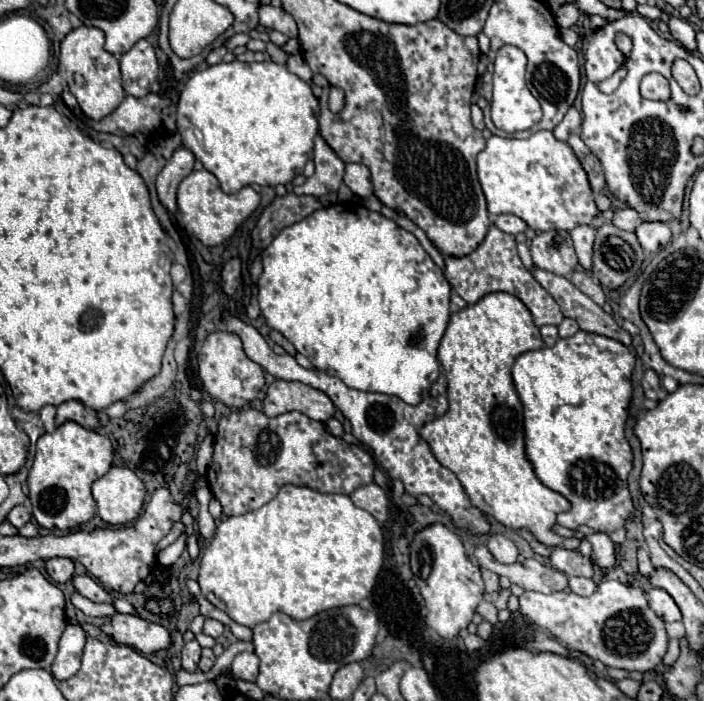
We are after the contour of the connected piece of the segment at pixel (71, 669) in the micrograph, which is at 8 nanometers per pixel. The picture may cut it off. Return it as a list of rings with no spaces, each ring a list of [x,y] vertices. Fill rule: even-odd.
[[[69,624],[61,636],[59,652],[53,662],[53,676],[57,680],[67,680],[81,668],[81,654],[85,646],[85,630],[79,624]]]

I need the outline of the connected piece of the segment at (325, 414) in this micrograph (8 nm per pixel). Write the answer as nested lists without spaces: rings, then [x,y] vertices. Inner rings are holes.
[[[275,380],[267,388],[267,396],[263,400],[263,412],[267,416],[279,416],[279,414],[285,414],[291,410],[303,412],[305,416],[309,416],[313,420],[327,422],[333,416],[335,406],[327,394],[323,394],[321,390],[315,390],[303,382]]]

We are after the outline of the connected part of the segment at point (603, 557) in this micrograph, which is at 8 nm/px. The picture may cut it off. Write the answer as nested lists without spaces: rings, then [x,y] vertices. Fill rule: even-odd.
[[[595,532],[585,536],[591,544],[591,560],[599,568],[613,568],[617,562],[617,546],[607,532]]]

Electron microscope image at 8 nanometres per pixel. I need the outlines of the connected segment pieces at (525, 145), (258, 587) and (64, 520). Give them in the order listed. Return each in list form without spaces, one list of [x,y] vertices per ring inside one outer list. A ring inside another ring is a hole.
[[[539,130],[525,140],[491,136],[487,140],[487,146],[477,154],[477,174],[479,174],[479,182],[487,198],[489,214],[495,214],[495,216],[515,214],[521,220],[525,220],[529,228],[541,230],[541,232],[555,230],[555,228],[573,230],[579,224],[591,224],[591,226],[605,224],[605,220],[601,218],[601,212],[595,206],[593,190],[589,186],[587,174],[581,168],[577,156],[573,154],[567,142],[559,142],[549,130]]]
[[[287,484],[287,486],[283,486],[279,490],[279,494],[273,500],[269,500],[259,510],[253,510],[253,512],[247,512],[247,514],[241,514],[241,516],[229,516],[229,518],[225,518],[217,526],[215,536],[209,540],[207,548],[203,548],[203,552],[201,552],[199,586],[201,586],[203,596],[211,604],[215,604],[225,614],[229,614],[237,624],[243,624],[243,626],[249,626],[249,628],[253,628],[253,626],[269,620],[271,614],[275,614],[275,612],[285,612],[287,616],[291,616],[295,620],[307,620],[307,618],[315,616],[317,612],[323,612],[323,610],[329,610],[329,608],[359,604],[363,598],[367,598],[371,594],[371,590],[377,584],[377,576],[381,572],[381,566],[383,566],[383,542],[385,542],[385,538],[383,538],[383,530],[381,530],[379,522],[369,512],[357,508],[351,502],[349,496],[345,496],[345,494],[321,494],[321,492],[311,490],[307,486]]]
[[[65,422],[55,432],[43,434],[37,440],[35,462],[27,478],[29,500],[37,524],[47,530],[69,530],[89,522],[97,508],[91,496],[91,484],[111,468],[111,462],[111,440],[95,430],[79,426],[77,422]]]

